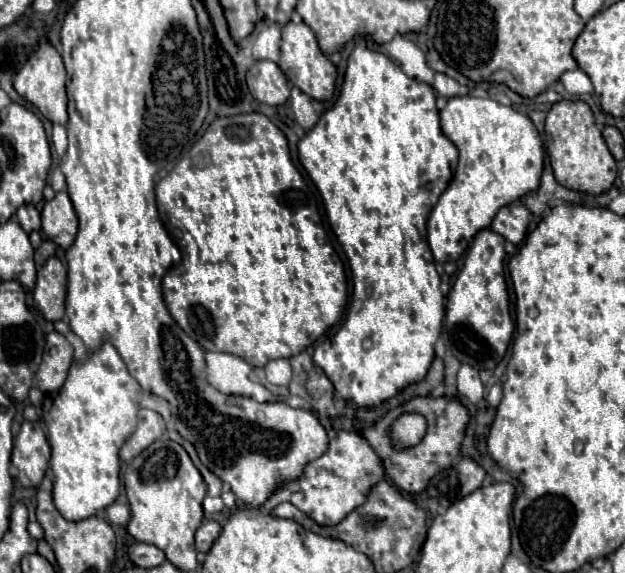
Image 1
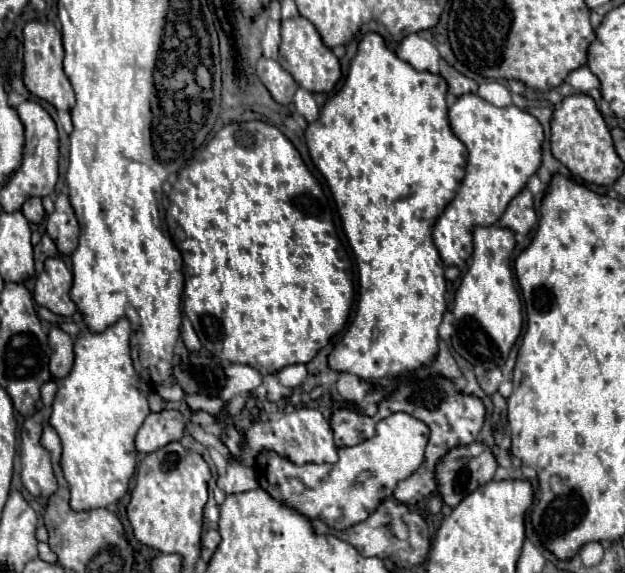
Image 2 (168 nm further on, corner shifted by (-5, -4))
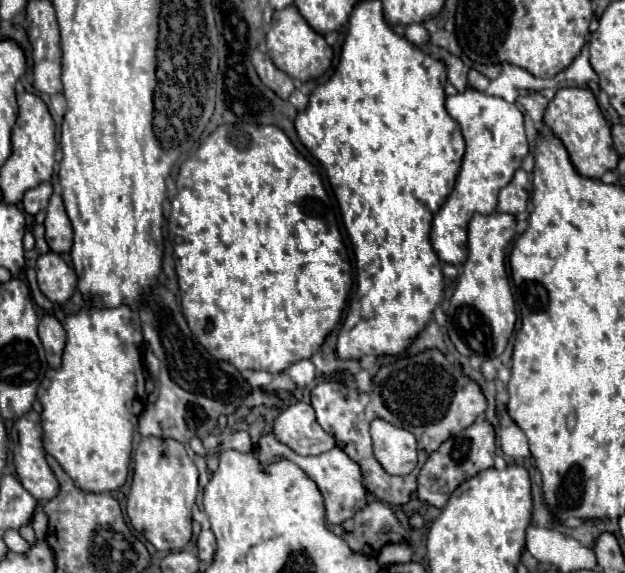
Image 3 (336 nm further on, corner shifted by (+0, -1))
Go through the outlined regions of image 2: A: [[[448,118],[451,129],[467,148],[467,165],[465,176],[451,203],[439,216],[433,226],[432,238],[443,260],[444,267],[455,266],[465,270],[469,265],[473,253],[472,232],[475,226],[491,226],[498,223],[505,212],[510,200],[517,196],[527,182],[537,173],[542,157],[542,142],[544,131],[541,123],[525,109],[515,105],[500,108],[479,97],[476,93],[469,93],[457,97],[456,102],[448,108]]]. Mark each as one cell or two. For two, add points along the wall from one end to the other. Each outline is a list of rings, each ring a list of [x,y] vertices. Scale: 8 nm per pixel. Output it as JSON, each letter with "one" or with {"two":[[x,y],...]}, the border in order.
{"A":"one"}

